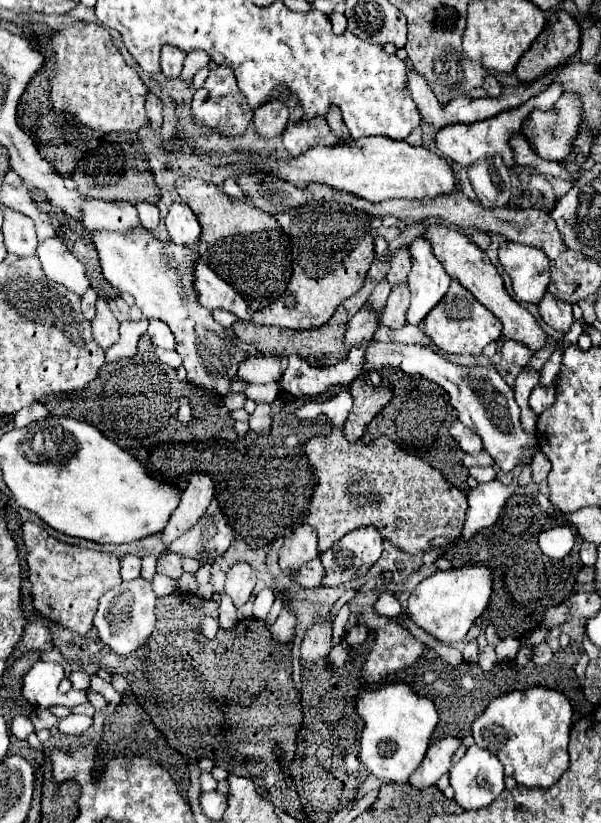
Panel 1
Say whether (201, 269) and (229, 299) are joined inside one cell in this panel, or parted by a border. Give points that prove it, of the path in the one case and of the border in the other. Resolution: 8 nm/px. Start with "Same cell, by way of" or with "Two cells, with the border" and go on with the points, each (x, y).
Same cell, by way of (215, 284)

